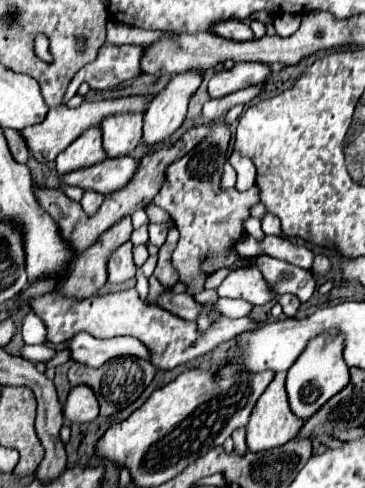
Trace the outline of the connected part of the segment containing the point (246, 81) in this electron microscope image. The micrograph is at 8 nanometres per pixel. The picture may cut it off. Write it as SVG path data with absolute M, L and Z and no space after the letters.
M236 63L232 69L224 69L216 73L208 83L210 97L224 97L230 95L242 87L254 87L264 85L264 81L270 77L270 67L264 63Z

